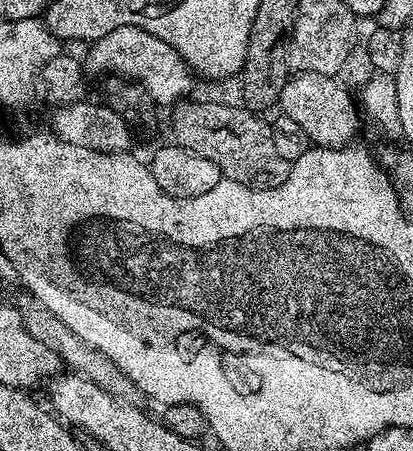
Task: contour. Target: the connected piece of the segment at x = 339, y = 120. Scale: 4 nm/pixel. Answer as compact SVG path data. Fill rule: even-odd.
M297 73L290 76L289 82L285 84L281 92L280 112L284 116L295 119L295 123L303 127L306 138L314 146L340 149L356 138L353 136L356 135L361 121L363 122L354 94L352 97L347 91L349 89L340 80L338 81L333 77L318 73Z

